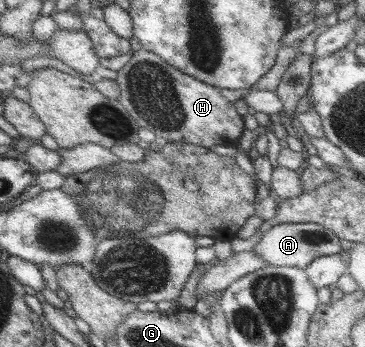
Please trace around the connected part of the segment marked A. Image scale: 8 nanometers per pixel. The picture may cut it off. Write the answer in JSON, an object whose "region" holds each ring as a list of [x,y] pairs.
{"region":[[[311,222],[273,226],[263,233],[261,241],[253,248],[253,252],[267,266],[294,267],[300,270],[308,268],[317,258],[340,254],[342,251],[341,240],[333,232]]]}

